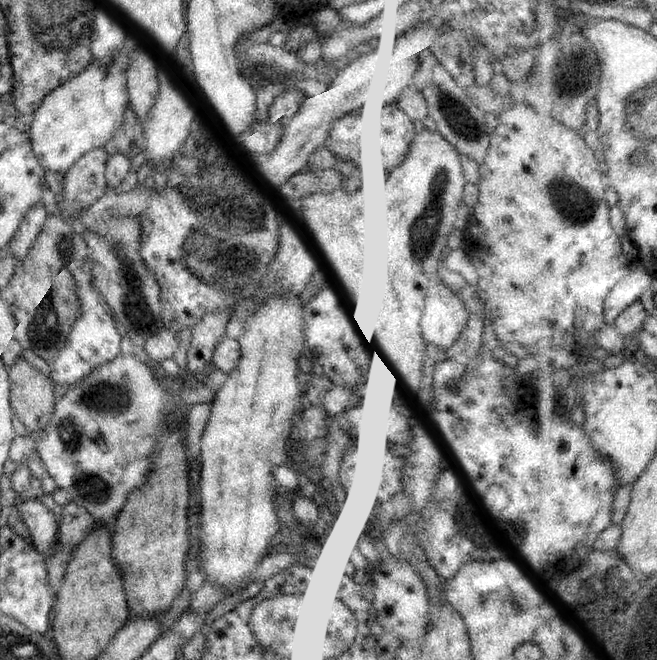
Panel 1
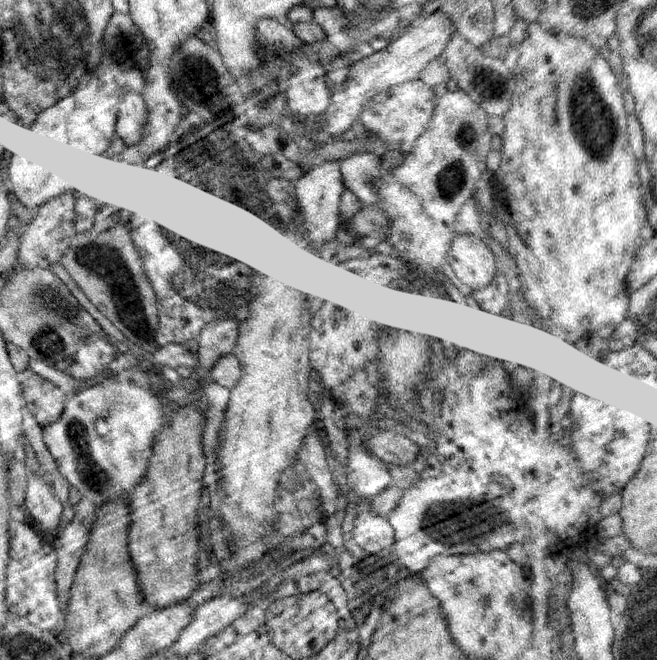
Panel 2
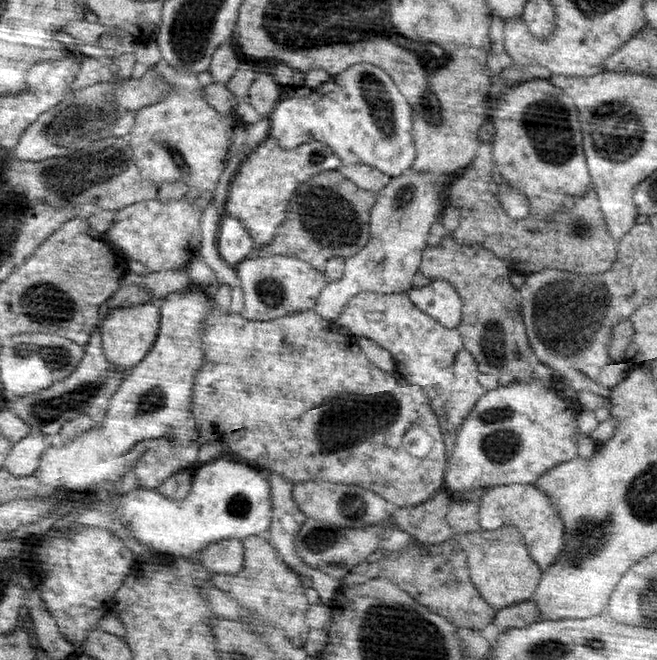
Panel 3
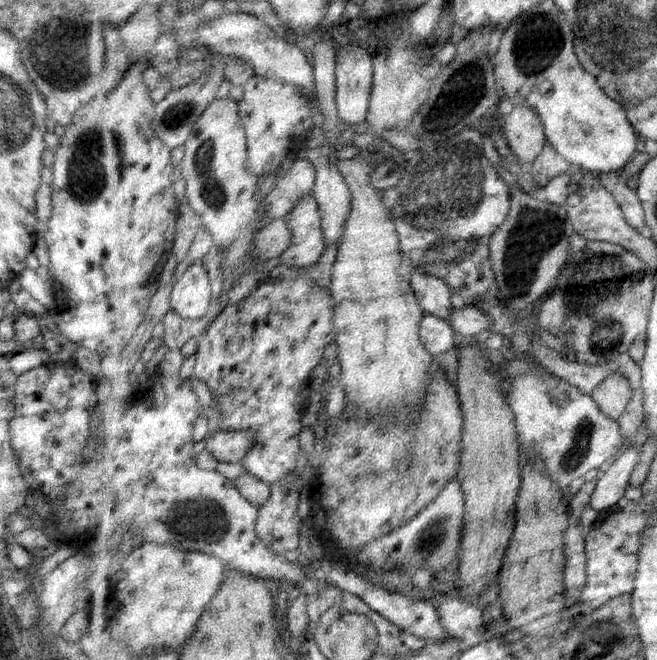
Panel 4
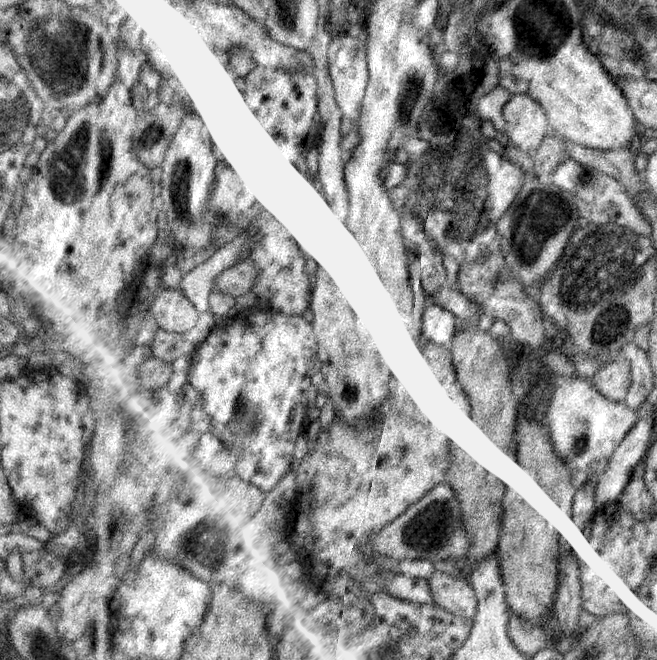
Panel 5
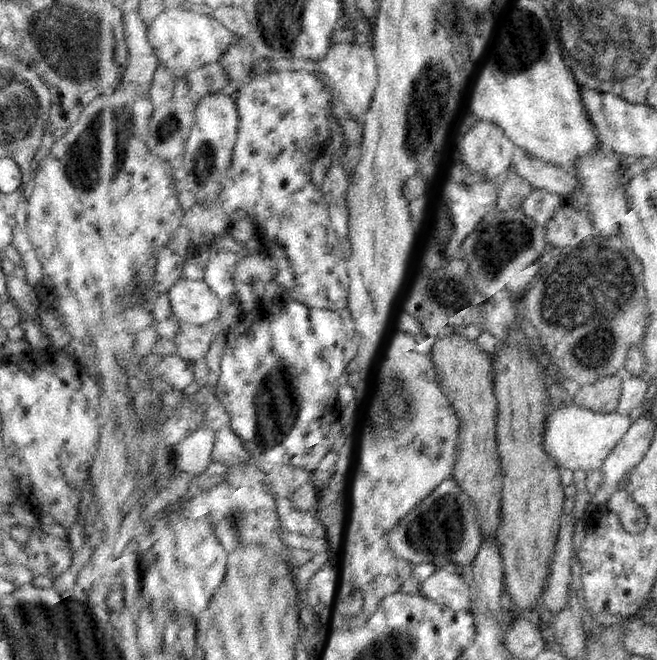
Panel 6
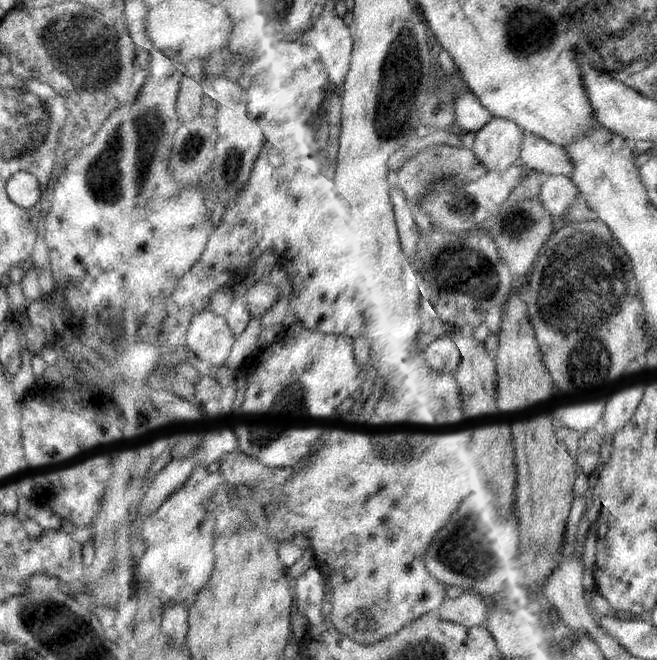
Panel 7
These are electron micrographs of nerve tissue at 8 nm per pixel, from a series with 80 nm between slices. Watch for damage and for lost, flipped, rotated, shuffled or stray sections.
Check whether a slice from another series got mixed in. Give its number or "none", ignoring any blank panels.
3

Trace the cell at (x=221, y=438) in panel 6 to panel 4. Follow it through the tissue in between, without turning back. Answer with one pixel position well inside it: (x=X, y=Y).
(x=232, y=446)

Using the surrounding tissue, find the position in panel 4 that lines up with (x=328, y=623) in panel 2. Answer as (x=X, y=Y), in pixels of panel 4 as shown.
(x=323, y=638)

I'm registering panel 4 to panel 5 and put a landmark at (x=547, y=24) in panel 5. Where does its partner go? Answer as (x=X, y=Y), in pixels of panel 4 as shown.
(x=542, y=40)

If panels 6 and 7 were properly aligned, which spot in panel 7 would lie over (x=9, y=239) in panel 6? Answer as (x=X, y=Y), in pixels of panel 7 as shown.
(x=31, y=258)

